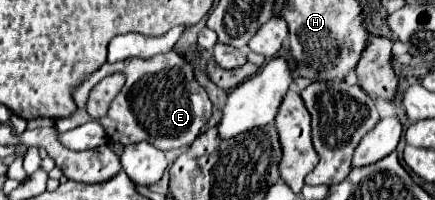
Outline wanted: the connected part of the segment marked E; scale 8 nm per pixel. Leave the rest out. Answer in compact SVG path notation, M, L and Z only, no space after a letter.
M174 51L156 55L152 59L132 57L116 63L106 61L98 71L94 71L82 83L78 83L78 87L74 87L72 99L76 101L78 111L72 113L70 117L56 121L56 129L60 133L90 121L90 115L84 111L88 93L94 87L94 83L98 83L102 77L114 71L122 71L126 75L126 83L122 91L116 95L116 99L112 101L108 115L98 121L112 143L122 143L126 147L140 141L148 141L150 145L162 151L192 145L192 141L200 135L202 127L208 123L212 115L212 101L208 99L208 93L204 91L204 87L194 79L190 63Z

